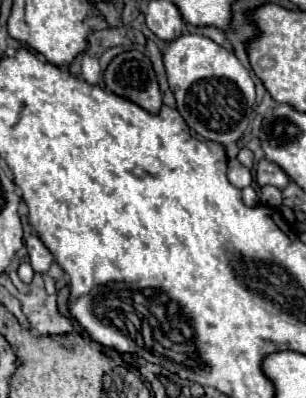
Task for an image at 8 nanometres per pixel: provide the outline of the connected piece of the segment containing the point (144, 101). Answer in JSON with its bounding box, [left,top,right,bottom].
[105,51,161,113]

